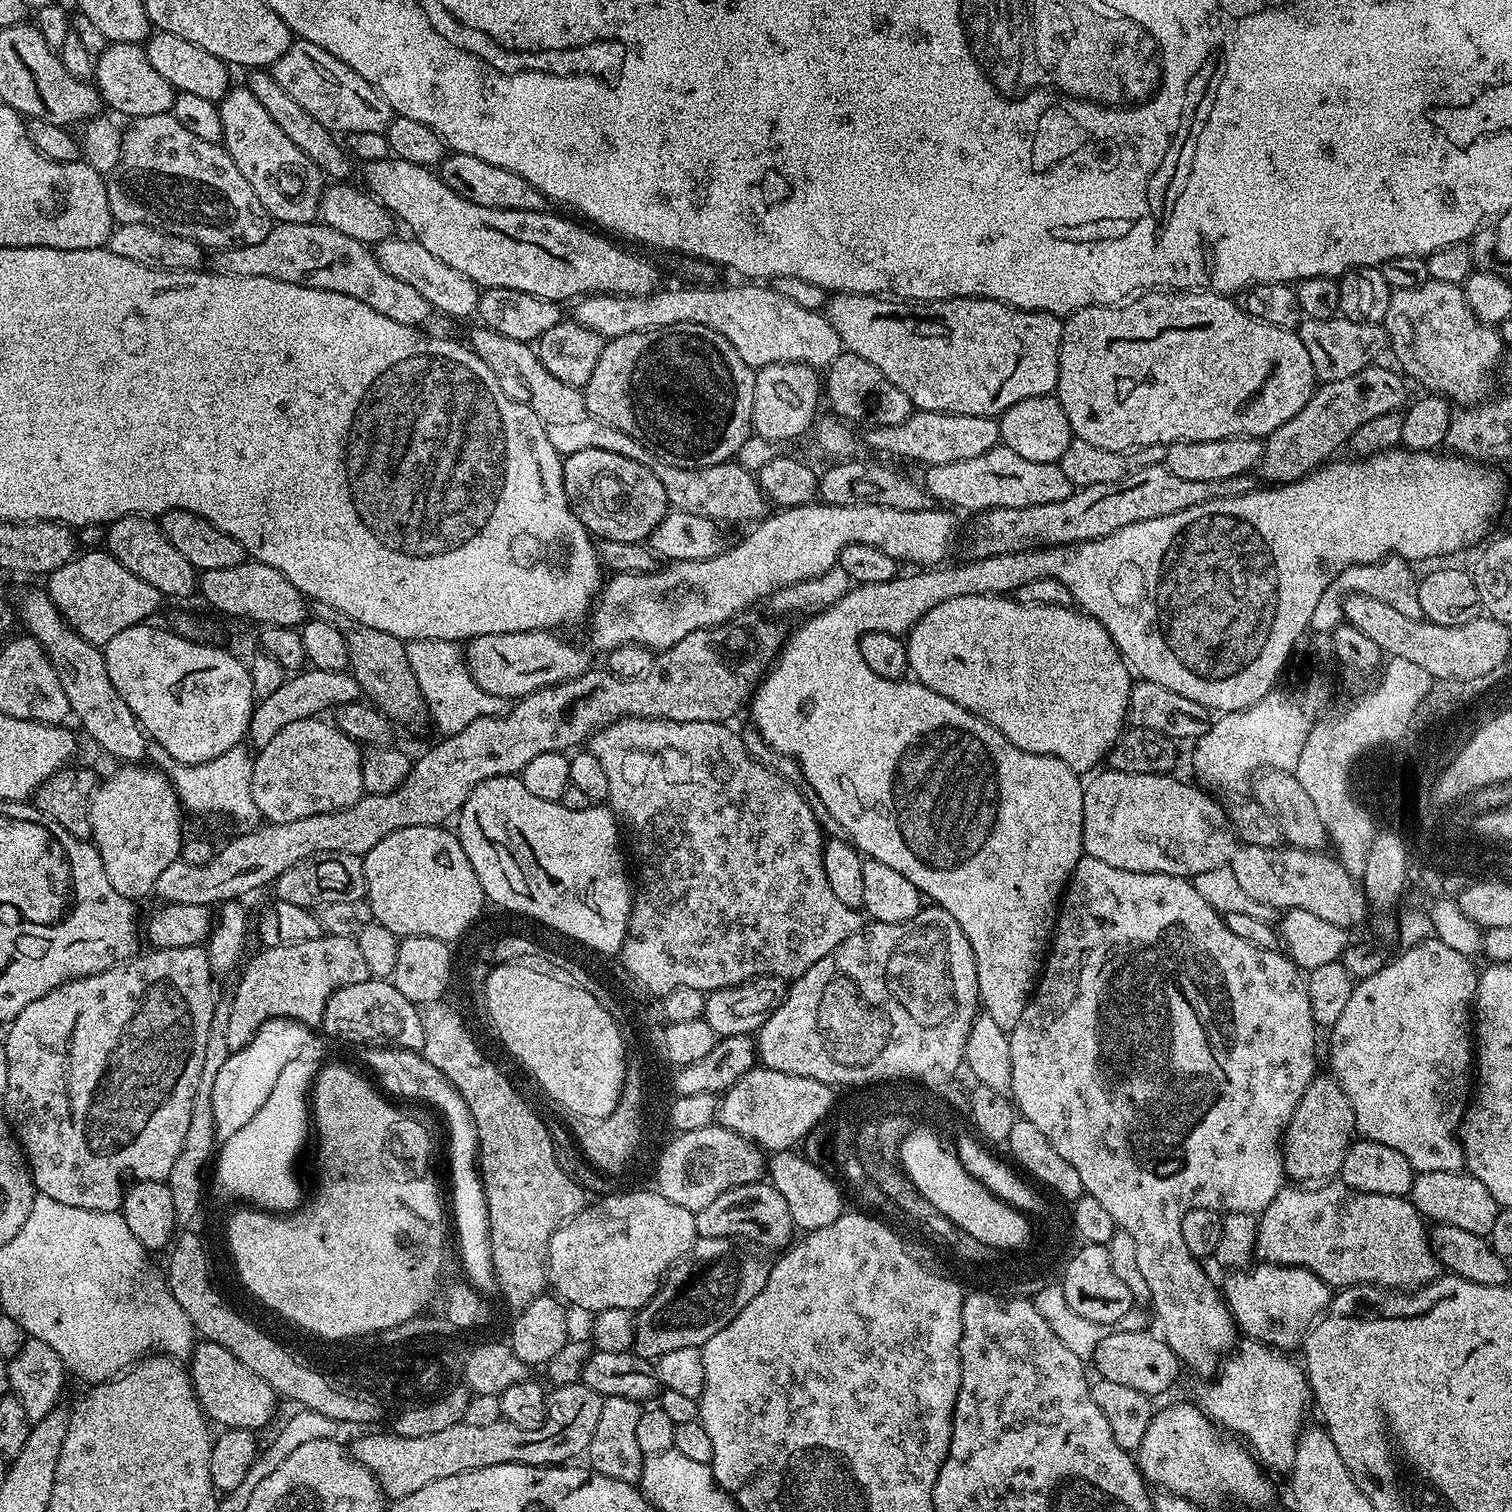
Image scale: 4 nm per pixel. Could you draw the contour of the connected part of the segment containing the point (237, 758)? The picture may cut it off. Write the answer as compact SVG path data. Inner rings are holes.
M152 744L150 760L159 768L174 786L176 797L189 813L201 812L204 816L229 816L232 820L248 826L252 819L260 816L258 806L254 806L252 797L252 761L253 753L247 752L244 746L226 750L226 754L218 754L218 758L210 758L210 762L187 764L178 762L178 758L170 758L163 746Z

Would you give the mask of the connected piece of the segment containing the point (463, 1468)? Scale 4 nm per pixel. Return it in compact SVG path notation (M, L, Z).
M583 1382L567 1384L561 1388L553 1387L547 1393L548 1416L544 1425L538 1430L522 1430L501 1418L498 1422L490 1422L490 1426L470 1426L461 1423L449 1426L438 1434L427 1434L422 1438L406 1438L396 1435L392 1430L372 1432L361 1440L350 1444L352 1456L362 1466L366 1466L376 1475L380 1483L380 1491L389 1501L395 1502L414 1494L414 1490L422 1490L422 1486L430 1486L438 1478L450 1478L450 1474L462 1474L470 1470L478 1470L495 1464L538 1464L541 1466L564 1466L575 1456L583 1457L590 1446L590 1438L594 1438L594 1429L598 1427L598 1418L602 1414L604 1397L590 1390Z

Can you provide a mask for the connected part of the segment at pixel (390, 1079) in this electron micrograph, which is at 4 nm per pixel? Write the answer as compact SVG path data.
M372 1046L367 1049L368 1052L364 1056L366 1063L372 1067L371 1075L378 1081L379 1087L385 1093L391 1094L393 1097L404 1096L408 1092L408 1084L412 1084L412 1088L416 1091L416 1096L420 1100L425 1100L425 1105L433 1104L436 1108L444 1111L444 1120L448 1123L448 1164L452 1167L452 1208L450 1204L450 1212L456 1215L454 1217L454 1236L458 1241L458 1260L462 1265L464 1263L464 1272L467 1283L480 1294L485 1292L497 1291L496 1275L494 1274L494 1262L492 1261L492 1251L490 1250L490 1222L488 1221L488 1203L486 1202L486 1194L484 1193L484 1181L480 1179L480 1170L478 1167L478 1134L476 1133L476 1123L470 1114L470 1110L466 1106L466 1102L456 1092L456 1087L451 1084L446 1077L434 1066L430 1066L430 1062L420 1052L411 1052L409 1048L393 1048L391 1046Z

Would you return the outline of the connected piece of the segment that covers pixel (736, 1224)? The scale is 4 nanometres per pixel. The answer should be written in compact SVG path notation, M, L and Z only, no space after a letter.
M770 1182L734 1186L718 1194L718 1198L710 1202L710 1206L696 1213L697 1237L727 1237L731 1234L733 1237L741 1236L744 1240L753 1240L764 1248L784 1250L793 1243L792 1232L794 1233L794 1225L790 1210L786 1206L786 1198L782 1198L782 1194L778 1194L778 1190Z

